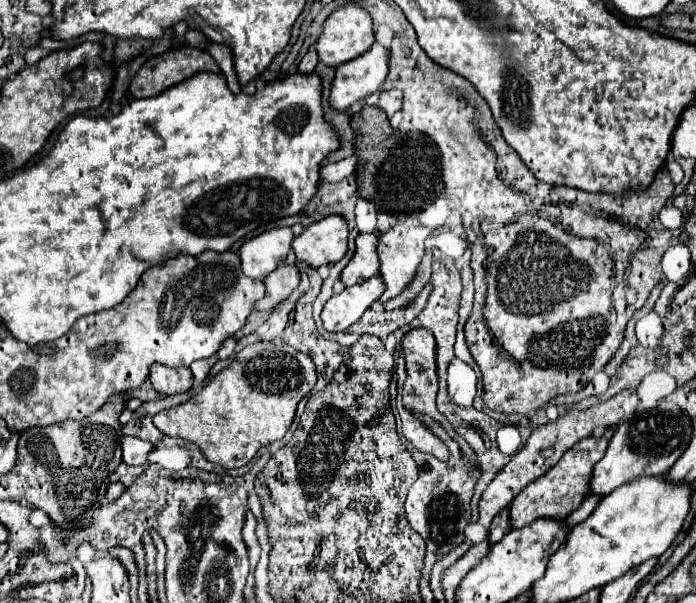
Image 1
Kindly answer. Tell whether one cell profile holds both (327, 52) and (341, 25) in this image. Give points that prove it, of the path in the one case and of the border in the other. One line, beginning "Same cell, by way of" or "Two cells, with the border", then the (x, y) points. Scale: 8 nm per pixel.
Same cell, by way of (329, 36)

